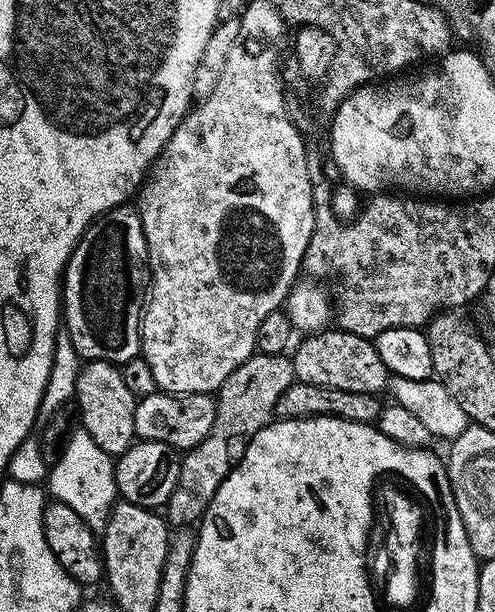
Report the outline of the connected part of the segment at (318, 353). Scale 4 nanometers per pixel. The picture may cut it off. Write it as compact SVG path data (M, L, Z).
M329 327L308 334L292 352L291 361L296 382L319 385L323 388L341 389L344 392L382 394L388 386L388 371L379 360L372 340L347 333L337 327Z

